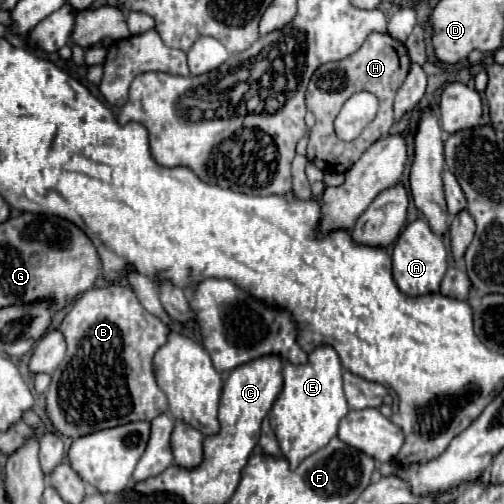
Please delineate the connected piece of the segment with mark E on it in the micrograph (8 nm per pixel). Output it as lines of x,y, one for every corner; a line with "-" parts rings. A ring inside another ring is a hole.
316,346
306,364
286,364
282,368
282,390
268,414
270,426
278,438
280,450
296,470
298,464
324,448
338,432
338,422
348,414
348,402
342,390
342,364
332,346

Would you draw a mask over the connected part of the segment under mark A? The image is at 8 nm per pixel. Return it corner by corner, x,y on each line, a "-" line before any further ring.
424,218
410,222
404,232
398,236
394,252
392,252
392,274
398,288
408,296
430,294
440,288
440,280
444,278
448,268
448,250
440,236
436,236

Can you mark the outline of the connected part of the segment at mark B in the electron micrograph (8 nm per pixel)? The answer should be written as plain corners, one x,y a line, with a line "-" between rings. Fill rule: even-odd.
110,284
106,288
92,288
84,292
62,320
60,332
68,342
68,352
56,368
54,380
50,382
46,394
46,410
56,432
68,438
78,438
134,420
150,422
156,416
168,412
168,400
152,374
152,356
166,342
170,328
162,320
156,320
156,316
150,312
144,312
144,306
140,300
136,300
132,288

